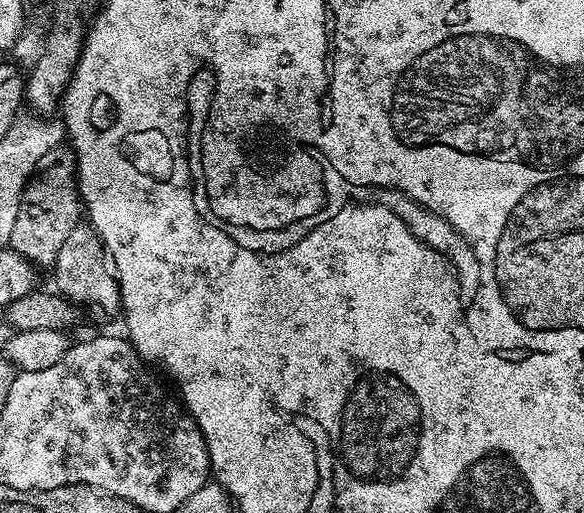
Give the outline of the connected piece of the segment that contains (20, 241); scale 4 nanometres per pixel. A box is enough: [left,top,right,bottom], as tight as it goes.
[7,150,82,266]

